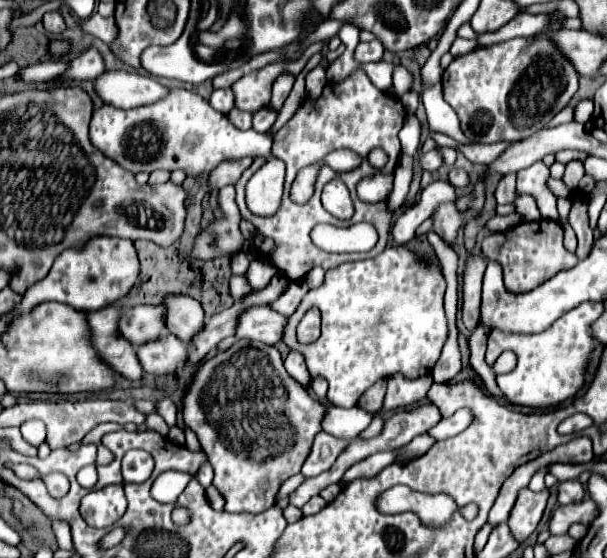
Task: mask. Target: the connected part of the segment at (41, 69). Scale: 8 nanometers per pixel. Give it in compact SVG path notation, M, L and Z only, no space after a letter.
M43 61L35 63L29 67L19 69L19 79L25 83L39 83L39 81L49 81L61 73L61 69L67 69L67 63L61 61Z

